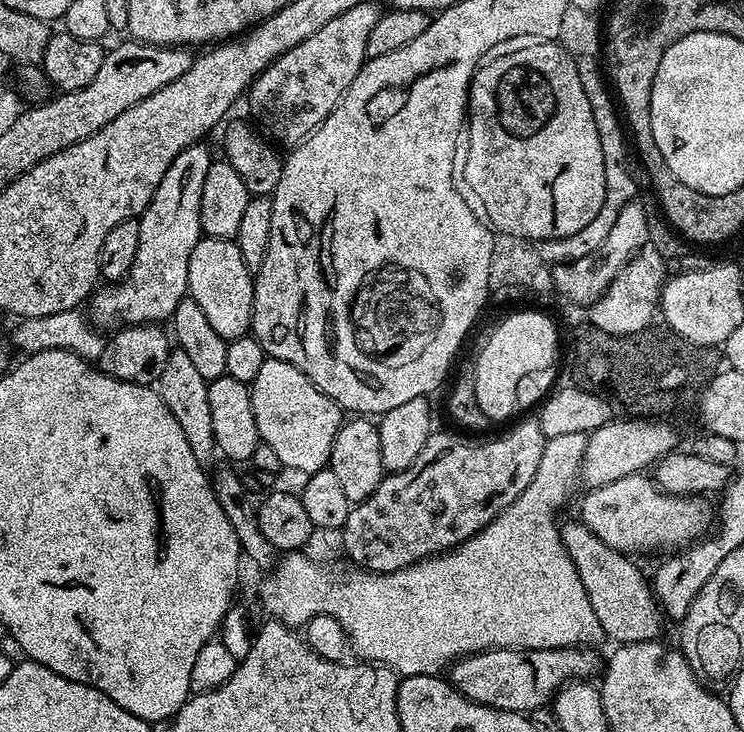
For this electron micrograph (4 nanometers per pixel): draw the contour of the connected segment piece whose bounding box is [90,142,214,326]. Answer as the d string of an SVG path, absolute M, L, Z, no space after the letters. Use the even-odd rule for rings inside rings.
M201 142L182 150L182 154L170 162L170 170L162 174L162 182L158 182L154 198L139 217L138 254L127 276L111 286L104 286L108 288L101 287L91 297L90 316L97 325L160 324L167 321L174 314L178 302L188 296L190 254L202 239L202 182L206 182L206 170L210 170L214 163L214 156L208 153L206 145Z

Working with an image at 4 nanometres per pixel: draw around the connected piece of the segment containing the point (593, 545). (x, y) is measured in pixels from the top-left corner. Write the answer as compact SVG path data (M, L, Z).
M576 518L560 524L560 537L578 570L578 578L582 578L582 586L586 586L586 598L590 598L590 606L594 606L598 622L602 622L605 637L609 641L616 640L617 645L660 640L666 617L649 577L640 573L639 566L632 561L635 559L606 546L606 542L599 540Z

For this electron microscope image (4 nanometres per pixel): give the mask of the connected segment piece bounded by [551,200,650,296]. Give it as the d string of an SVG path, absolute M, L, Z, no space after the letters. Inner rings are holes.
M638 200L625 204L609 236L599 249L576 260L576 262L556 264L551 267L553 286L557 295L597 295L608 289L610 282L629 264L631 260L647 247L650 236L650 224L645 208Z

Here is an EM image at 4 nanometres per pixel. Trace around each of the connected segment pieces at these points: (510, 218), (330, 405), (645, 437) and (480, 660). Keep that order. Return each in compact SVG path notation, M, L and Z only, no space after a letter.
M528 42L525 48L520 48L517 52L508 52L497 60L491 60L481 63L472 76L470 111L466 116L466 150L472 156L472 160L468 160L468 180L472 180L476 192L484 196L484 204L488 204L488 212L492 212L492 220L496 220L500 228L509 228L508 232L518 230L518 239L537 242L566 238L568 233L581 230L584 224L591 222L592 216L598 214L602 197L603 161L599 152L598 128L594 122L594 111L590 108L589 99L586 98L581 79L578 78L576 61L556 42Z
M271 358L262 362L262 370L258 370L258 378L254 378L250 391L260 439L278 454L285 469L311 474L328 467L334 438L346 419L330 397L322 394L322 390L318 390L302 370L290 366L290 362Z
M613 418L609 424L603 424L588 436L585 457L580 467L580 480L585 484L585 489L606 486L610 482L618 482L618 478L643 473L677 447L676 432L667 424L667 419L627 419Z
M591 647L551 648L550 650L526 650L525 648L488 648L485 652L475 652L473 656L464 656L450 669L450 683L460 689L467 700L478 702L507 712L531 714L534 710L551 705L553 697L569 681L583 681L591 677L596 668L596 656Z

